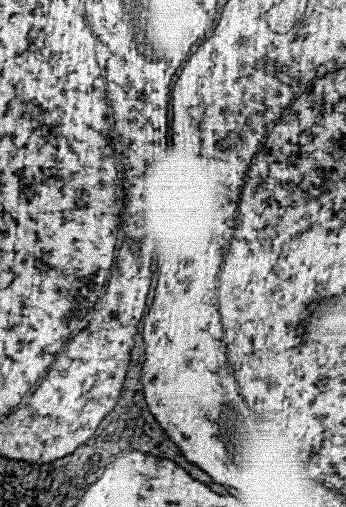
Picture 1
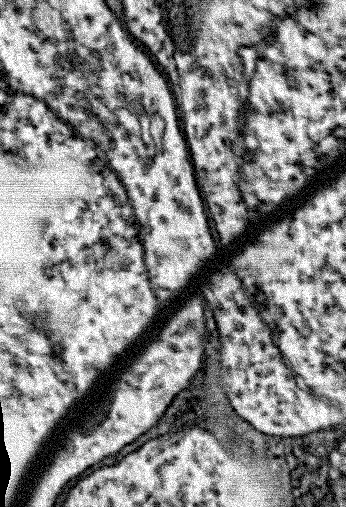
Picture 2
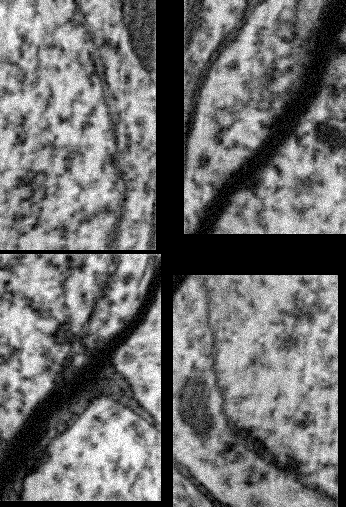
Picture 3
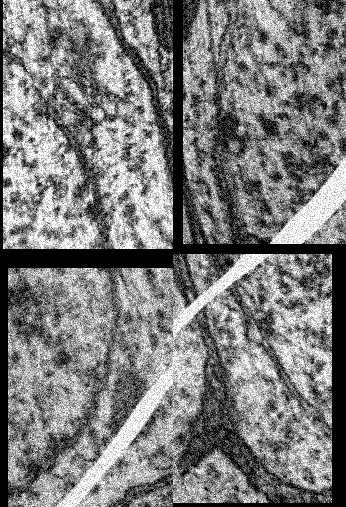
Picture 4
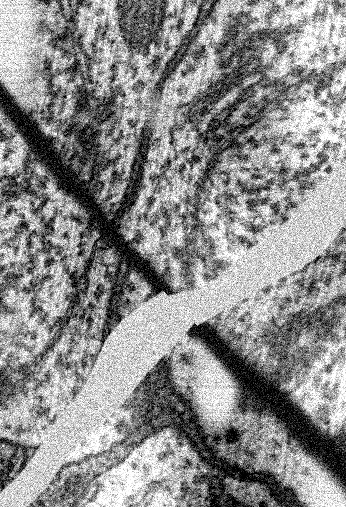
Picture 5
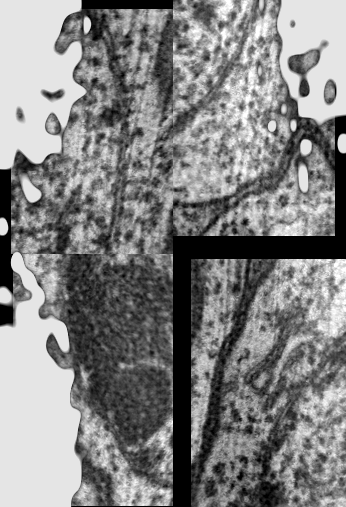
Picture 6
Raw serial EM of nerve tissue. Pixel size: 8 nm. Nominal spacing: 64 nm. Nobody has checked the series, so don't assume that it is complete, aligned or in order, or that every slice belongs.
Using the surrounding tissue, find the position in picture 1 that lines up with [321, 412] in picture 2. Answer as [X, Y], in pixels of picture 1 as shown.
[1, 438]

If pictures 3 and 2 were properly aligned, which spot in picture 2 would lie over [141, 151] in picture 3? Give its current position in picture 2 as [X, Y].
[209, 143]

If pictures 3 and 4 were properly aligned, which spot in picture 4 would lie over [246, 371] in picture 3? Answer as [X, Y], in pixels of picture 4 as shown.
[76, 370]

